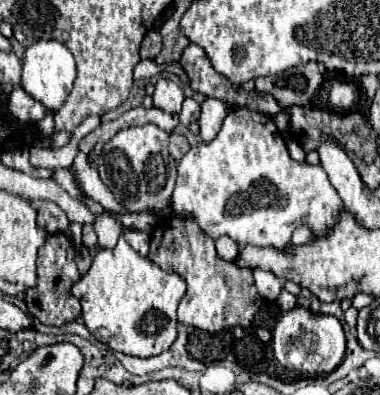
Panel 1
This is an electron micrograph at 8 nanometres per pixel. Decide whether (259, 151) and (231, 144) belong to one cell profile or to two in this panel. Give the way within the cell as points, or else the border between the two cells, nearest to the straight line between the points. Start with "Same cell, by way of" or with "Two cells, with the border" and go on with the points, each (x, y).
Same cell, by way of (255, 140)

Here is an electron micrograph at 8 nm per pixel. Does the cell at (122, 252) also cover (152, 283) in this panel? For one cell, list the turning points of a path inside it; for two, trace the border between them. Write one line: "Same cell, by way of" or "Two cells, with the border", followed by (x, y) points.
Same cell, by way of (150, 278)

